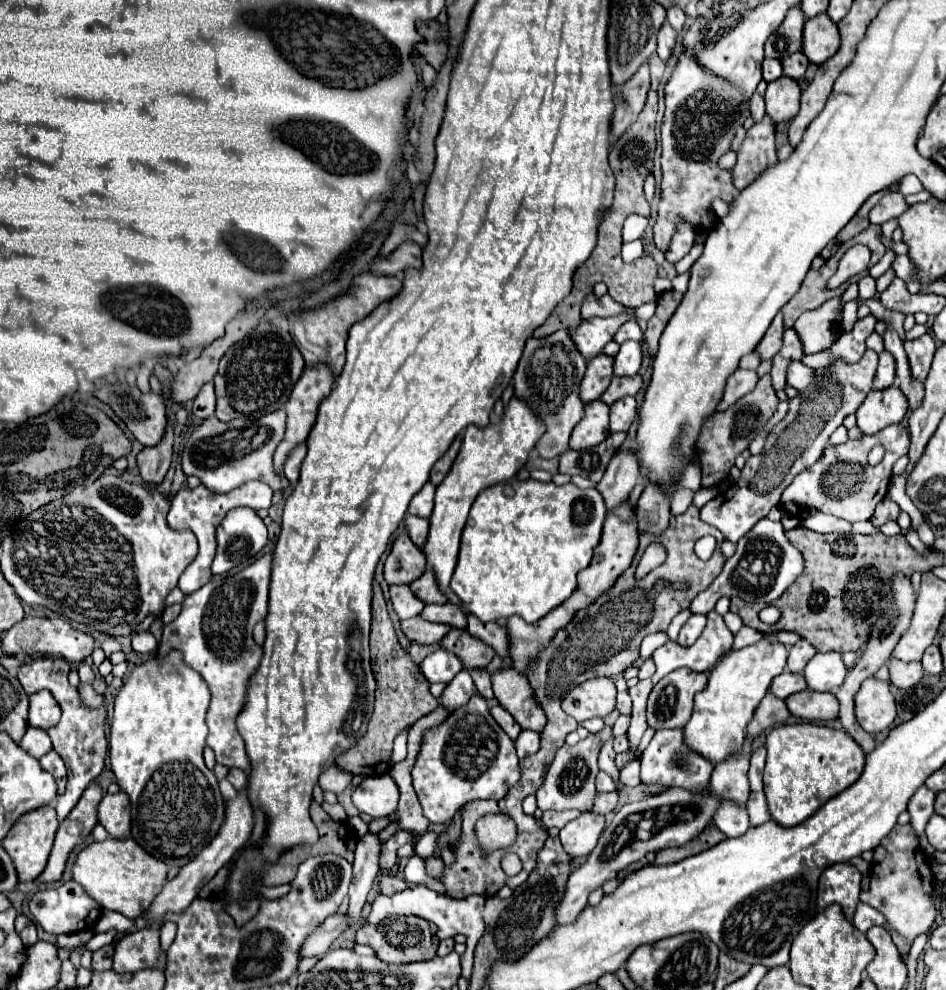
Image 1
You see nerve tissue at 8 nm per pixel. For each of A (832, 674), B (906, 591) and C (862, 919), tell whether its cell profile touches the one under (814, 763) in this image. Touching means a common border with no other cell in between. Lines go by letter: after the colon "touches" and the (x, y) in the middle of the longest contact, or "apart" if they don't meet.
A: apart
B: touches (855, 740)
C: apart

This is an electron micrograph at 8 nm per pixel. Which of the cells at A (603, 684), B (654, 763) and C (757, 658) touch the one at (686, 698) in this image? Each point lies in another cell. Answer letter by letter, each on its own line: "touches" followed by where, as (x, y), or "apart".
A: apart
B: touches (670, 728)
C: touches (693, 700)

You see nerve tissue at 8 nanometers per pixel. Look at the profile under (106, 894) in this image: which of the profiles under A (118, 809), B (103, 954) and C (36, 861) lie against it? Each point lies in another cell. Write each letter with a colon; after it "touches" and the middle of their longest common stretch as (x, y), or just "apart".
A: touches (118, 838)
B: apart
C: apart

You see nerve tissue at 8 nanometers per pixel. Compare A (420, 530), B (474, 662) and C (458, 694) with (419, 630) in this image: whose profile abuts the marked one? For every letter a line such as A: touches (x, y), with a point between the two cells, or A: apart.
A: apart
B: touches (444, 636)
C: apart

